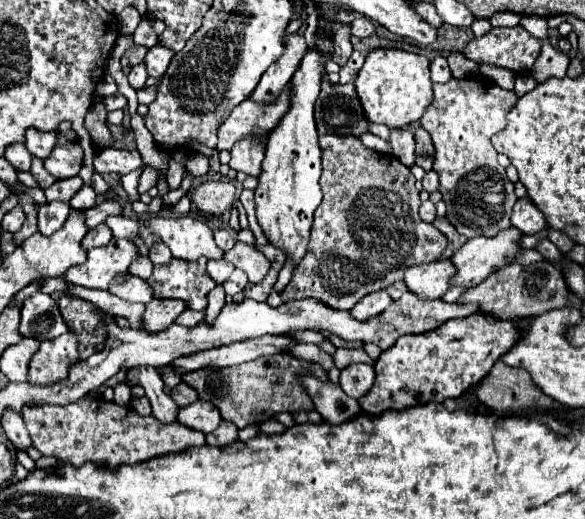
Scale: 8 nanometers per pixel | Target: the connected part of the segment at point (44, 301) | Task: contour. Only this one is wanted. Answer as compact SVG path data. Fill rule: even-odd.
M36 292L34 296L24 300L22 322L20 322L20 332L24 336L44 340L44 338L56 338L66 330L70 328L64 322L58 304L48 294Z

